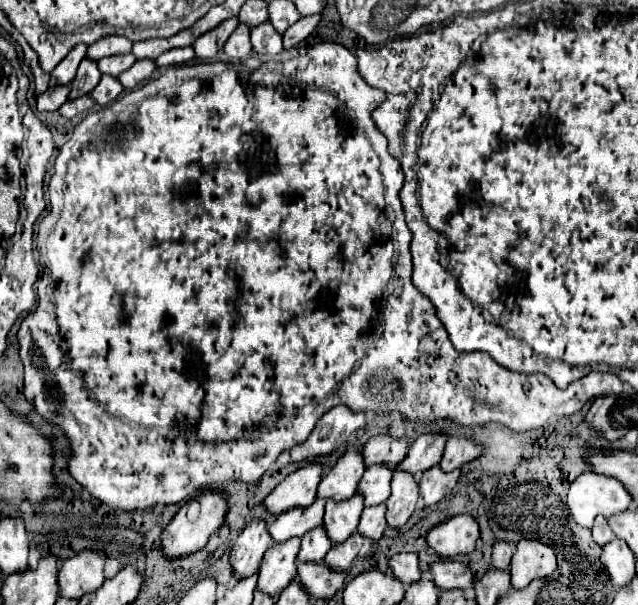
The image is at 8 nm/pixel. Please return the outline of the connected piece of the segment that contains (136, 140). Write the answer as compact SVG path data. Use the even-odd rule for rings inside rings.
M319 42L313 48L309 48L309 52L301 58L295 60L287 60L287 62L277 62L275 66L267 66L265 62L255 60L257 66L251 62L251 72L243 72L237 70L233 64L225 64L225 62L211 62L211 64L195 64L195 66L179 66L179 68L167 68L159 78L145 82L143 86L139 86L137 90L125 92L121 98L117 98L113 104L97 110L97 112L89 112L77 126L75 132L71 136L71 140L67 144L61 146L61 154L55 161L55 174L49 180L49 212L47 216L41 220L39 224L39 234L37 234L37 250L39 250L39 264L43 266L43 276L39 280L37 286L37 308L33 312L29 312L19 328L19 344L21 344L21 360L25 366L25 386L23 386L23 394L27 398L27 402L35 408L35 412L53 422L55 426L59 426L63 430L63 434L69 440L71 446L71 454L67 458L67 466L69 466L69 474L81 484L85 486L95 498L103 500L105 504L109 504L111 508L121 508L121 510L135 510L135 508L149 508L153 504L175 504L181 502L185 498L191 498L193 494L205 490L205 488L217 488L221 486L225 480L241 480L241 482L257 482L267 468L277 460L277 456L283 450L289 450L297 444L301 444L311 430L315 428L317 420L321 414L325 414L329 408L337 406L337 404L347 404L353 410L375 410L375 412L401 412L403 416L411 418L411 420L421 420L421 422L433 422L439 418L449 418L455 420L459 424L465 426L473 426L473 424L485 424L485 422L499 422L511 430L523 432L523 430L535 430L539 426L543 426L553 414L555 416L571 416L575 412L579 412L589 400L597 398L597 396L605 396L605 394L619 394L621 392L621 380L617 374L613 372L589 372L587 376L583 376L581 380L571 382L565 390L557 388L553 380L549 380L543 374L517 374L517 372L509 372L505 366L497 364L489 354L485 352L457 352L453 348L453 344L449 342L449 336L445 334L445 326L441 324L441 320L435 316L435 306L431 304L429 298L423 296L423 292L419 292L412 282L412 256L410 253L411 232L405 224L405 216L403 216L403 206L399 200L399 188L403 182L403 172L399 162L387 152L387 140L381 136L381 132L377 130L371 112L385 100L385 92L377 90L373 86L369 86L357 72L357 58L355 54L351 54L345 46L335 44L335 42ZM177 104L181 104L181 111L173 111L177 108ZM189 108L195 108L195 118L191 114L191 122L187 122L187 114ZM97 124L101 124L105 128L105 136L97 136Z

